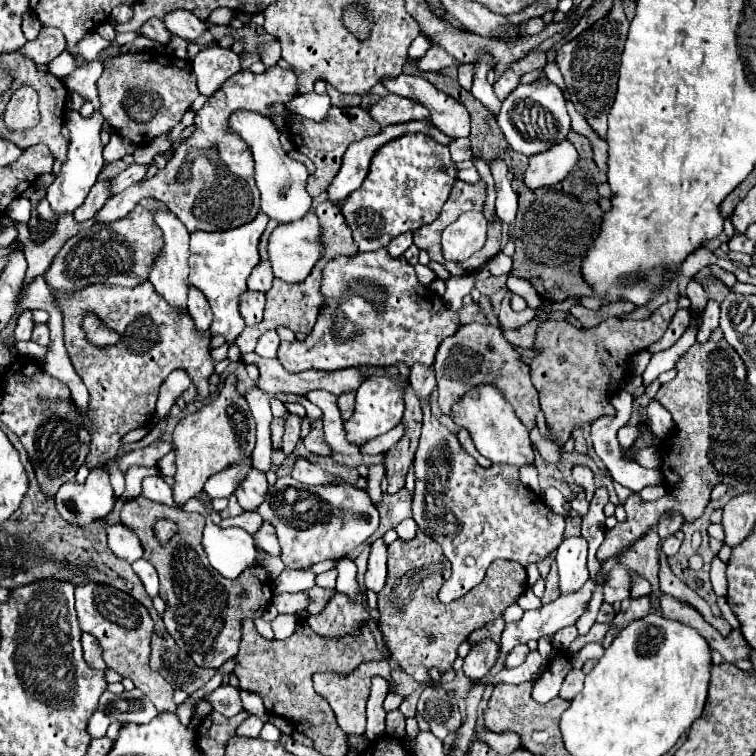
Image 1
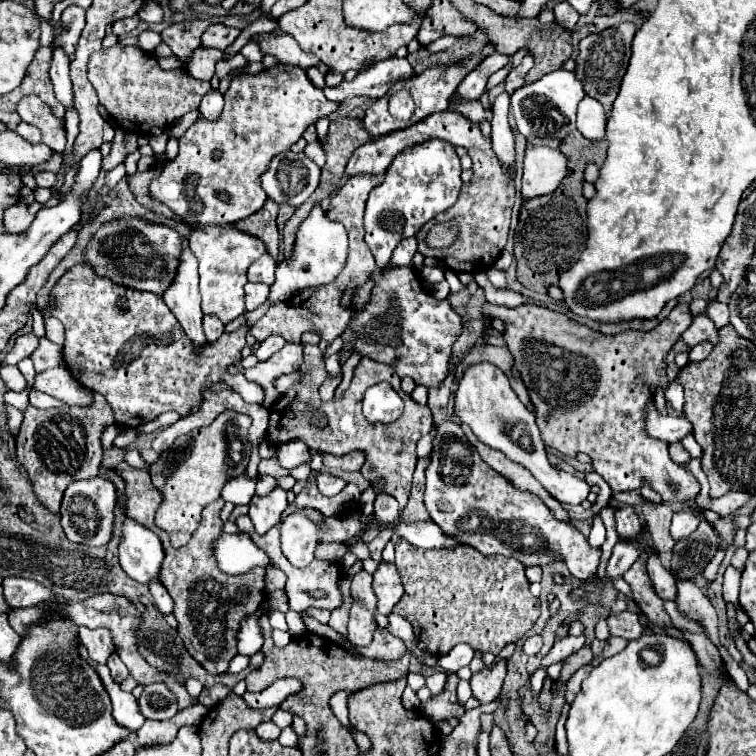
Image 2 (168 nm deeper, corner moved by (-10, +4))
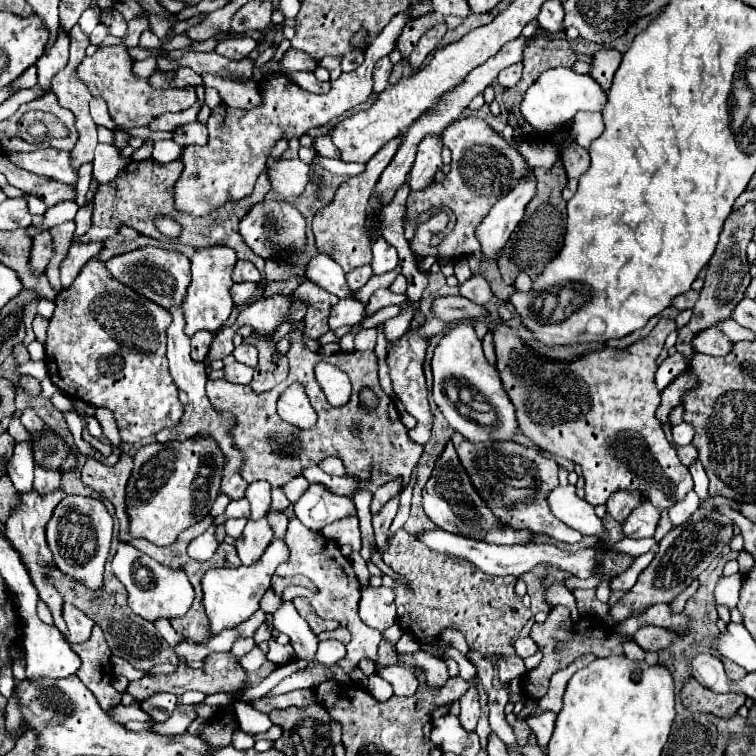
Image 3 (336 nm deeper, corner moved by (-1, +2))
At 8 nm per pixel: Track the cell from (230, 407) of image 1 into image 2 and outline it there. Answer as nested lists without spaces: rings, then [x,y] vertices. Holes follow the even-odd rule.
[[[232,410],[222,412],[210,426],[180,436],[168,450],[168,458],[158,458],[150,464],[152,484],[162,494],[162,504],[158,506],[154,522],[160,530],[168,532],[174,548],[188,544],[192,532],[200,524],[200,512],[220,498],[222,486],[230,478],[244,474],[250,458],[250,444],[246,440],[250,424],[250,416],[246,414]]]

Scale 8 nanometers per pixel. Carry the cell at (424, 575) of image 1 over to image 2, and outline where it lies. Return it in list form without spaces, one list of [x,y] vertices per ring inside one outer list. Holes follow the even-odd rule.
[[[396,538],[396,568],[404,584],[404,596],[394,606],[394,614],[404,616],[418,636],[418,648],[436,656],[448,654],[456,644],[464,642],[476,650],[498,654],[506,644],[518,642],[538,620],[540,600],[530,594],[530,582],[524,576],[524,566],[516,558],[482,556],[470,546],[454,550],[422,550],[410,542]]]

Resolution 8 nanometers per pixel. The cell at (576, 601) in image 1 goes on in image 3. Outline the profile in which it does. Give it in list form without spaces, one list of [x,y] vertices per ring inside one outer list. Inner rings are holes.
[[[643,502],[623,522],[623,534],[629,538],[635,538],[635,540],[651,538],[655,534],[657,522],[659,522],[659,510],[653,508],[653,504]]]

